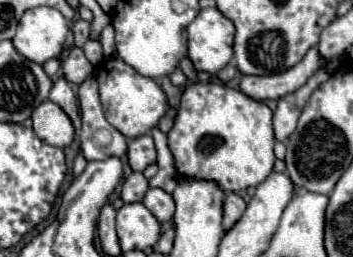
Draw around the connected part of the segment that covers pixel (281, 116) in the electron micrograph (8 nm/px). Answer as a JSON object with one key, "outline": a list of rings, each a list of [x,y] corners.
{"outline":[[[320,69],[318,73],[314,73],[306,85],[302,85],[300,89],[284,95],[280,101],[278,101],[278,107],[274,111],[274,133],[276,133],[276,139],[278,141],[286,141],[292,131],[296,129],[296,123],[298,123],[298,117],[300,117],[300,111],[304,109],[308,97],[312,95],[312,91],[324,83],[328,79],[328,73],[324,69]]]}

